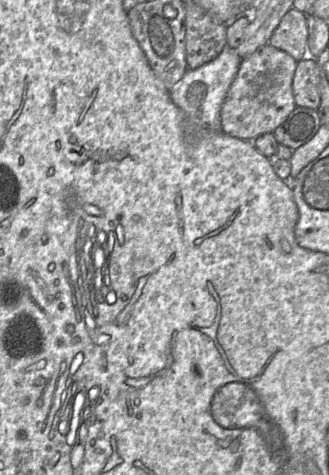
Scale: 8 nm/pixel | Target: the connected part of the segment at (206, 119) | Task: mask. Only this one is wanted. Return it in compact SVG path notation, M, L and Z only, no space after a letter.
M226 44L214 60L197 69L188 68L182 79L169 90L173 103L182 111L189 124L190 136L206 132L222 132L221 108L237 75L240 62L241 58L236 50Z

